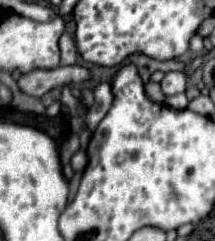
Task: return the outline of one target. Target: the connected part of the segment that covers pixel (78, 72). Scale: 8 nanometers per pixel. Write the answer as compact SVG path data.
M67 65L67 67L55 67L55 69L39 69L31 71L29 75L23 75L19 79L19 87L33 97L43 97L47 91L55 87L63 87L69 83L85 83L89 81L91 73L87 67L81 65Z

